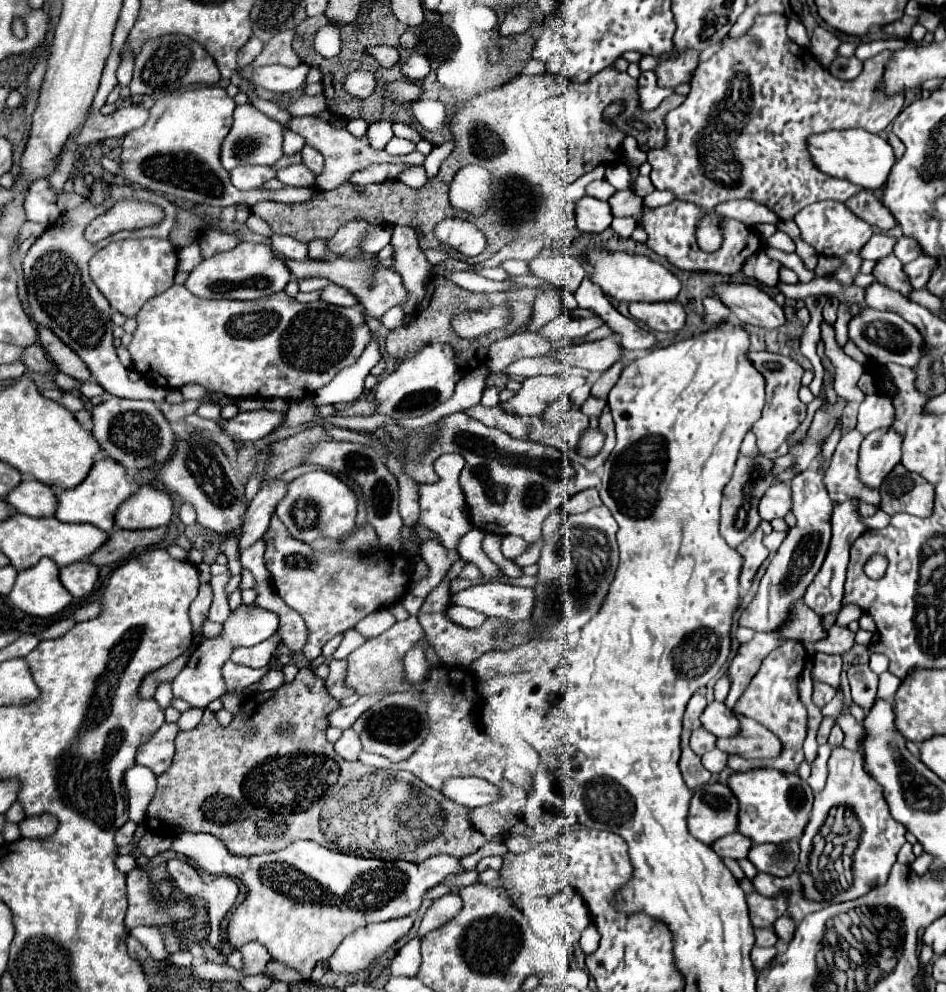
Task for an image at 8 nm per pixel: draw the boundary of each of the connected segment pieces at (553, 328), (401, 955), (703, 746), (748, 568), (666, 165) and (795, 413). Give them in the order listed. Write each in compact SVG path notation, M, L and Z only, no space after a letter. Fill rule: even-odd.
M560 314L556 320L548 322L538 334L548 338L552 344L570 340L570 338L578 338L578 318L570 314Z
M412 938L406 946L400 948L396 958L390 964L392 974L396 976L414 976L420 968L421 962L421 939Z
M704 728L694 730L692 736L690 736L690 748L692 748L698 756L710 752L710 750L714 748L714 742L716 742L716 736L714 736L714 734L708 734L708 730L704 730Z
M760 522L756 532L750 534L738 548L736 552L742 556L742 570L740 570L740 590L748 592L752 586L752 578L760 564L768 558L768 548L762 544L762 538L772 532L770 522Z
M758 14L744 36L724 36L720 40L720 50L696 68L686 100L666 114L666 144L648 150L648 162L652 164L650 180L654 188L670 190L676 200L692 202L702 210L702 218L696 224L696 242L706 252L718 250L724 242L724 216L716 212L716 206L722 202L750 198L770 208L780 220L792 220L794 214L808 204L822 200L844 202L860 192L860 186L820 174L812 162L808 162L804 138L816 132L846 128L864 128L880 134L904 108L904 92L888 96L882 90L884 72L892 56L890 50L868 58L864 62L864 72L858 78L840 80L828 70L822 70L806 48L796 46L788 38L786 26L788 18L784 14Z
M748 352L748 360L766 380L766 396L768 398L762 408L762 416L752 426L752 432L758 438L760 452L770 454L786 440L788 434L792 434L800 426L800 422L806 416L806 404L798 398L804 368L796 360L780 356L780 354L772 354L772 352Z

